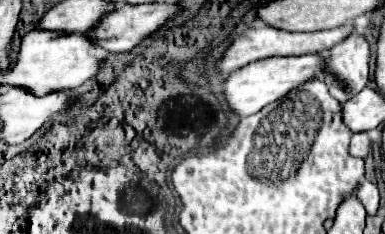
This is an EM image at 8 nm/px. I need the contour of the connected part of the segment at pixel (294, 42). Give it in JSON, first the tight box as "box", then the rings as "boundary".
{"box":[219,20,355,76],"boundary":[[[261,20],[253,22],[253,26],[243,32],[233,44],[231,48],[225,52],[223,60],[219,62],[219,70],[223,76],[233,74],[235,70],[251,64],[253,60],[263,60],[263,58],[271,58],[271,56],[301,56],[301,54],[315,54],[315,52],[325,52],[329,48],[333,48],[335,44],[343,42],[349,34],[355,32],[355,26],[343,26],[343,28],[333,28],[333,30],[323,30],[323,32],[285,32],[273,26],[263,24]]]}

